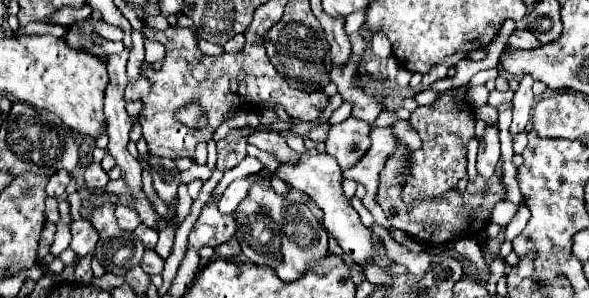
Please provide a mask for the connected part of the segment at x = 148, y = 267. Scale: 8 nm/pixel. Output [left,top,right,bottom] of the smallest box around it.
[141,250,163,276]

